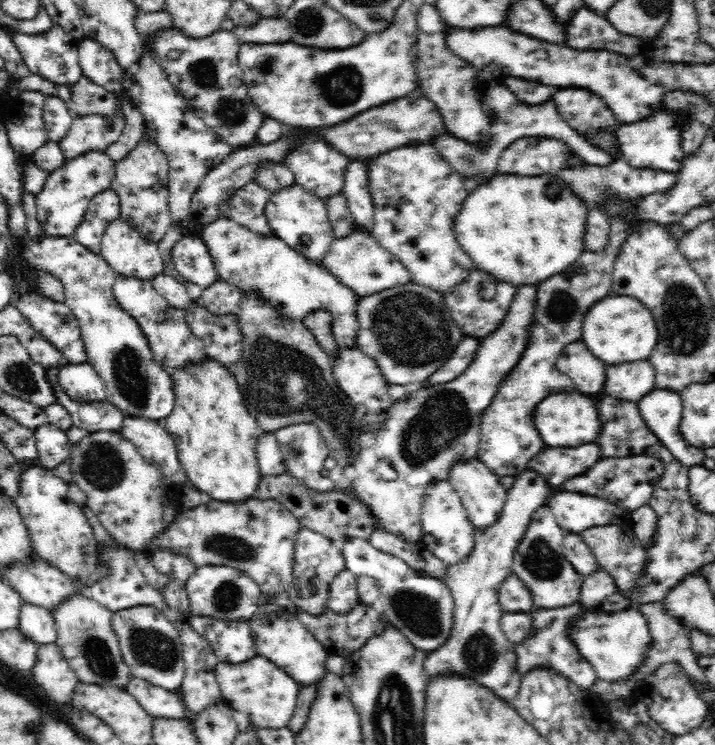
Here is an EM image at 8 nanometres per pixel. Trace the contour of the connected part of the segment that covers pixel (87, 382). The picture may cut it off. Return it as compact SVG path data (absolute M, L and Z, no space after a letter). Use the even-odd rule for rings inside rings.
M64 363L58 372L58 385L72 400L84 403L104 401L107 389L90 364Z

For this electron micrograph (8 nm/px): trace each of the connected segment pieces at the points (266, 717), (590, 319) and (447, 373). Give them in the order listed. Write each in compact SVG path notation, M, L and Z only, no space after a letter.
M256 655L241 663L220 661L214 670L222 696L234 710L244 712L249 722L259 728L288 727L296 708L300 684L272 661Z
M614 294L603 297L587 310L581 329L581 338L588 350L608 364L649 360L648 356L652 356L659 341L659 332L649 308L636 298Z
M462 336L460 344L456 346L456 350L450 356L450 360L438 369L435 374L432 374L432 377L424 386L436 386L459 378L468 369L468 366L471 366L479 350L479 345L480 341L476 340L476 338L464 338Z

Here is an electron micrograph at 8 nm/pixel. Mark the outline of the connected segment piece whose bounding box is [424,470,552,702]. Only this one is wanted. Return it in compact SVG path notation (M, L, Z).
M523 470L514 477L516 482L507 491L503 511L497 521L484 530L475 529L472 552L466 559L447 565L443 581L454 597L453 632L440 648L430 651L424 660L428 678L444 673L468 675L508 702L516 698L523 676L516 665L515 645L509 642L500 627L504 610L498 602L497 590L504 579L513 574L513 556L526 534L532 514L546 504L552 494L550 484L534 470Z

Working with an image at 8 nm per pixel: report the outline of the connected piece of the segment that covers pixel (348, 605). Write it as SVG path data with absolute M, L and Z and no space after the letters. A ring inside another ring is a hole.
M342 569L333 579L327 592L327 608L337 613L347 613L360 604L357 581L353 572Z

